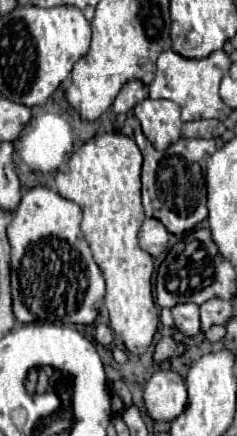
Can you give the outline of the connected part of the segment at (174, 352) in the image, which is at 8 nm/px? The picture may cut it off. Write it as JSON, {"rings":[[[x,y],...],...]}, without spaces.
{"rings":[[[162,337],[156,343],[156,351],[154,351],[154,363],[164,363],[168,359],[174,359],[178,355],[182,355],[186,351],[186,345],[176,341],[174,337]]]}

